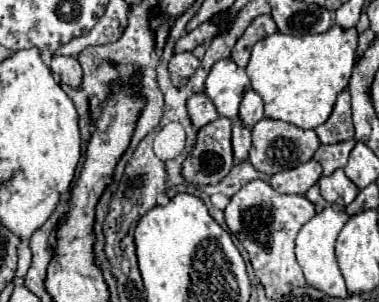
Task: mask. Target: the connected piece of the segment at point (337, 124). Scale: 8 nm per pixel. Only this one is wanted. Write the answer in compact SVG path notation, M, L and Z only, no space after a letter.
M348 89L338 95L332 115L328 117L328 121L324 125L320 125L316 129L316 135L318 135L318 139L320 139L322 145L348 141L348 139L354 137L352 111L350 111L350 93L348 93Z

